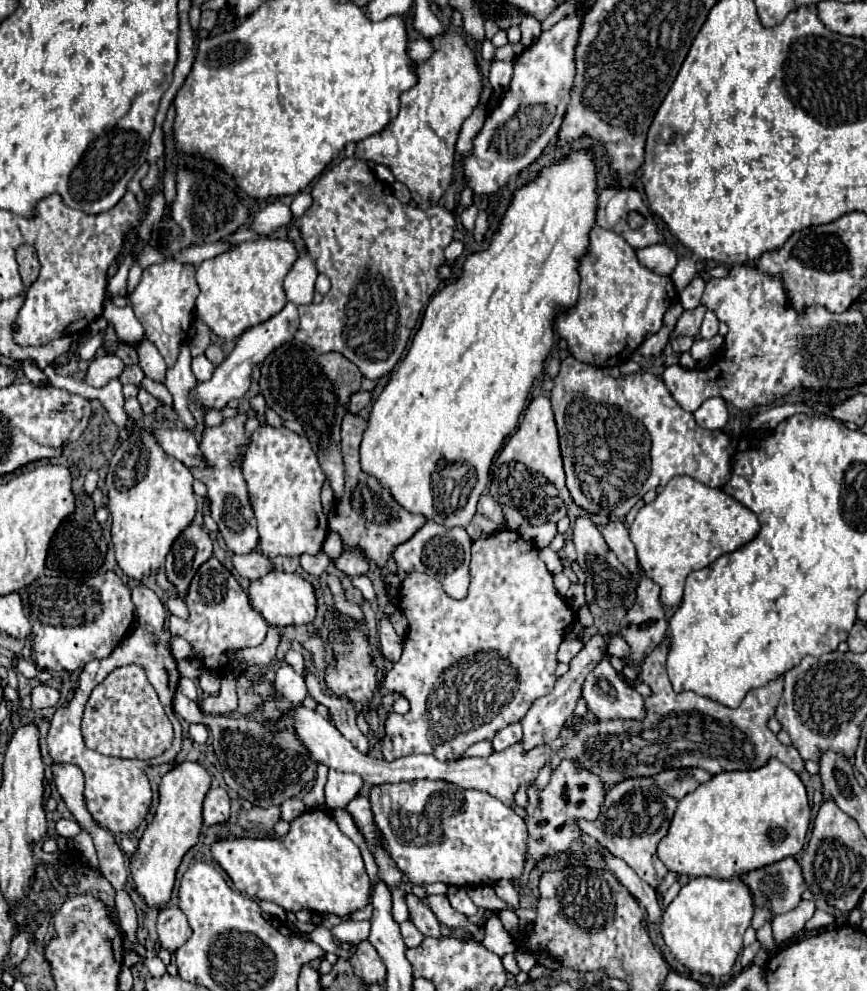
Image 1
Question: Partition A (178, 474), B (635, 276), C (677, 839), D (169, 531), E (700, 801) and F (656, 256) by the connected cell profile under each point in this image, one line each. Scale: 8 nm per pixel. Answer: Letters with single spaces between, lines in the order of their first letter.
A D
B
C E
F

